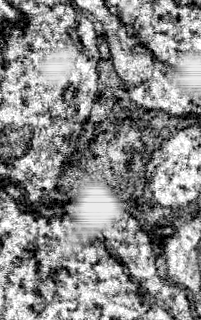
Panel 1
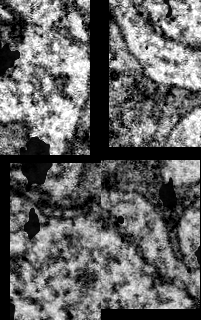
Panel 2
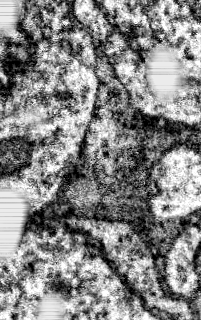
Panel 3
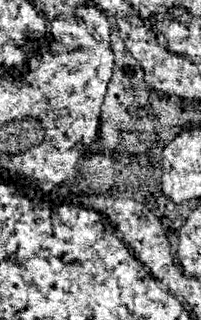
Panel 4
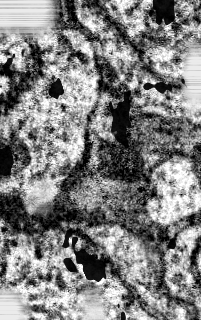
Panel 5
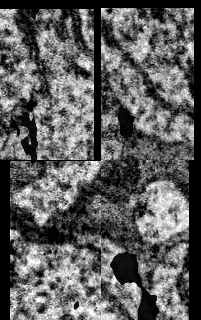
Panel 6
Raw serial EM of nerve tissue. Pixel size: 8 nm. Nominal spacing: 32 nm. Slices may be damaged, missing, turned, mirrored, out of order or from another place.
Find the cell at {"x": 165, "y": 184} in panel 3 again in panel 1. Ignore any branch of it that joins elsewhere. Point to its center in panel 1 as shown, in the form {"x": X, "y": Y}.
{"x": 183, "y": 169}

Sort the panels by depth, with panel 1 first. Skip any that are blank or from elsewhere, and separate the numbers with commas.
1, 2, 3, 4, 5, 6

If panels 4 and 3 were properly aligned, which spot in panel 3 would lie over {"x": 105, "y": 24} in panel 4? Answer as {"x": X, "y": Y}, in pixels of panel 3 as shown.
{"x": 91, "y": 46}

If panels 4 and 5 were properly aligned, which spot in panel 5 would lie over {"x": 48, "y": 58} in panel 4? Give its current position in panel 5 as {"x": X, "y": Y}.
{"x": 34, "y": 81}

